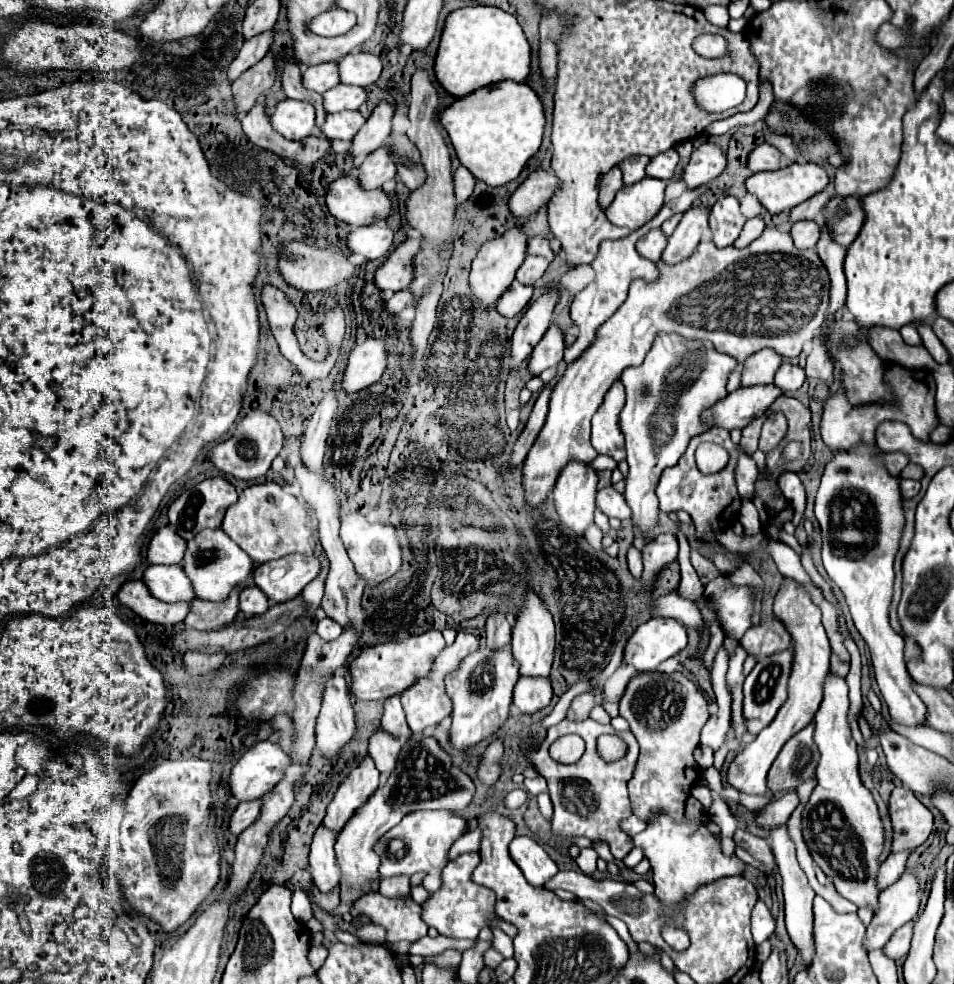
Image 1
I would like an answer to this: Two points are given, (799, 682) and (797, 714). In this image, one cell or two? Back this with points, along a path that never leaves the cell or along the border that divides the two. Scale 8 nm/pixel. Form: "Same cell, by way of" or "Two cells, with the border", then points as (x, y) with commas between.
Same cell, by way of (799, 698)

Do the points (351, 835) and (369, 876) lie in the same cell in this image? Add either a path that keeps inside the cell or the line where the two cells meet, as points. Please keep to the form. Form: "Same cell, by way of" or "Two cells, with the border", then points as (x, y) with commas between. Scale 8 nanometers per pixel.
Same cell, by way of (363, 855)

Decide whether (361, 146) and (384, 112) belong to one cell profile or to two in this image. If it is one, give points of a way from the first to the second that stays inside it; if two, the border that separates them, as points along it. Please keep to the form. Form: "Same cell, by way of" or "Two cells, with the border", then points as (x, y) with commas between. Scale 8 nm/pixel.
Same cell, by way of (375, 128)

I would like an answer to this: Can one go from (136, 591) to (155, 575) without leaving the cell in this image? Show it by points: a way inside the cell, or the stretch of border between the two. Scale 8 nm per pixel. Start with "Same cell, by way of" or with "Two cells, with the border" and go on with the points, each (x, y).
Two cells, with the border (142, 580), (143, 583), (146, 583), (154, 598), (170, 604), (187, 602), (191, 605)

